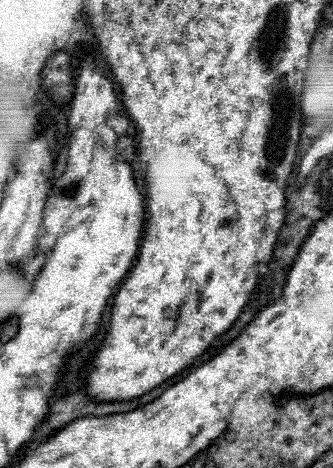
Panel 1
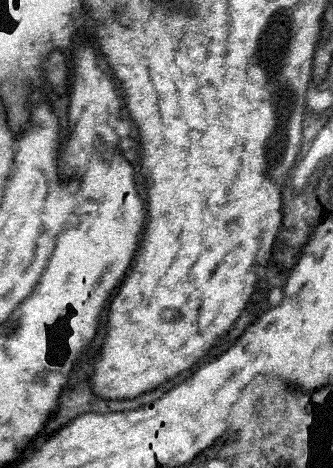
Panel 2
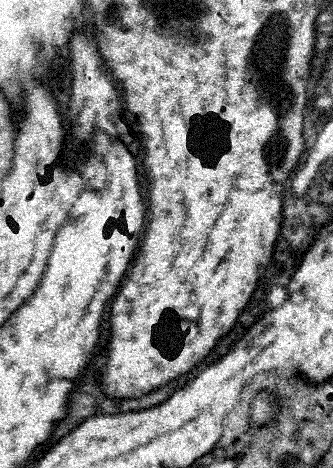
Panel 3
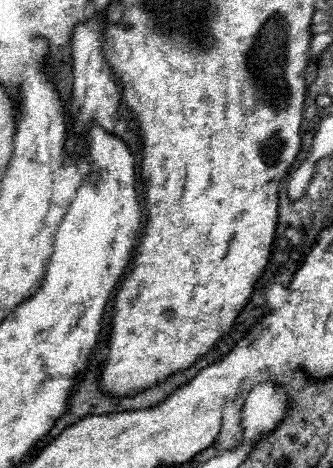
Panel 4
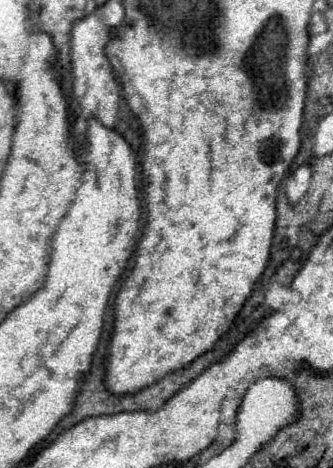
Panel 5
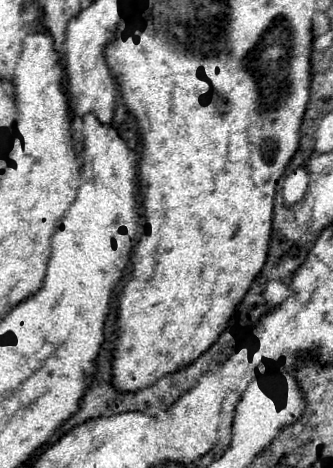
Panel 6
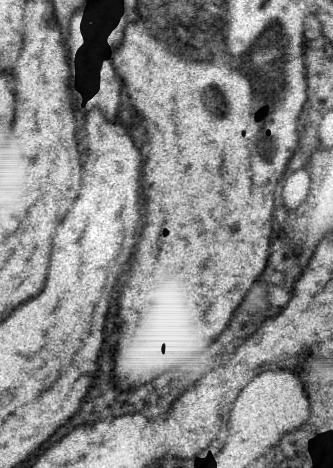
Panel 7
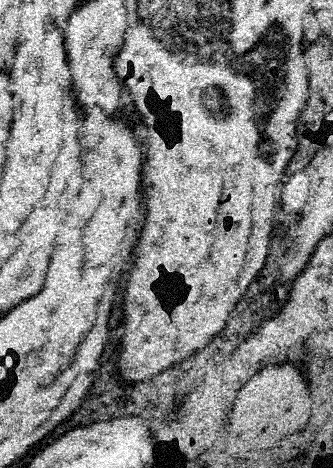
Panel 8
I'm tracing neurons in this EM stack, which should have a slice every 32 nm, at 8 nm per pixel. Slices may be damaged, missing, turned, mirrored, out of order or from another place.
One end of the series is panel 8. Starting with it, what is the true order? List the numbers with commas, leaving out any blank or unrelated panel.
8, 7, 6, 5, 4, 3, 2, 1

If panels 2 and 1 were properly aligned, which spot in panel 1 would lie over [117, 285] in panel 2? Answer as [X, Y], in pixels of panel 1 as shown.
[123, 277]

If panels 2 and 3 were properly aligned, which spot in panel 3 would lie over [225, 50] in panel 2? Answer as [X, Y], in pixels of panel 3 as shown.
[224, 48]

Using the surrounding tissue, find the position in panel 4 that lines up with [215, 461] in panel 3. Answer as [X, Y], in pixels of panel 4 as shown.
[216, 456]

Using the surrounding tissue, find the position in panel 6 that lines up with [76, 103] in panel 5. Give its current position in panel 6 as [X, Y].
[73, 104]

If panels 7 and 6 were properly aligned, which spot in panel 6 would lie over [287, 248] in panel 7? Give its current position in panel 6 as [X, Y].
[285, 245]

